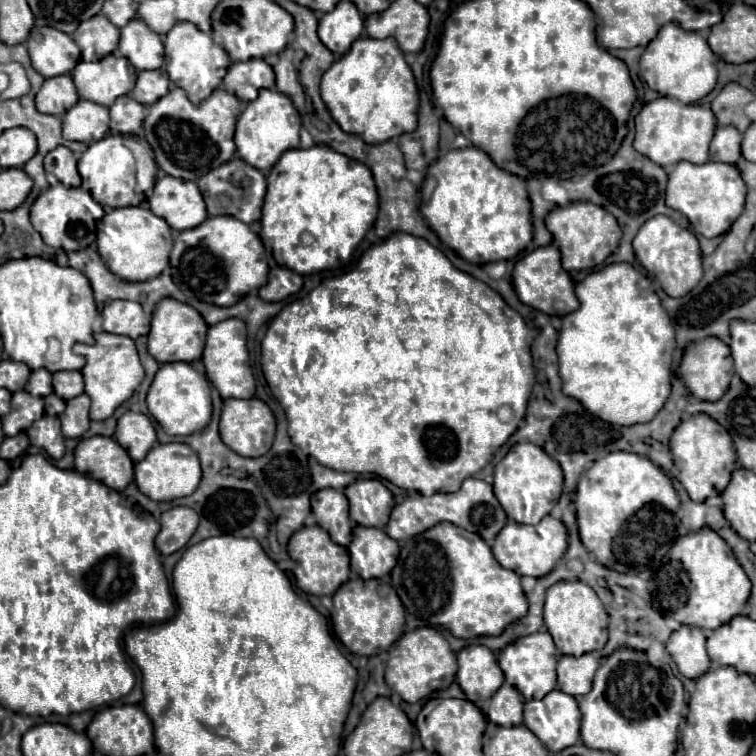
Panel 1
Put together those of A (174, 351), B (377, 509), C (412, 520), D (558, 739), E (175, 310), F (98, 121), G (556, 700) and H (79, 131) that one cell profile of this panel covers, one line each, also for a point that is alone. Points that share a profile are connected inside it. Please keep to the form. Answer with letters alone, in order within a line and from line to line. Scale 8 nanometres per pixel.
A E
B
C
D G
F H

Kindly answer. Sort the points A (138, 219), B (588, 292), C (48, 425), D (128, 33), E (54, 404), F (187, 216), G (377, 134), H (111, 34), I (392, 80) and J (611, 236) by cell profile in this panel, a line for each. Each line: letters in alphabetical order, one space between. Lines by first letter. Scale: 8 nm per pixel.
A
B
C
D
E
F
G I
H
J

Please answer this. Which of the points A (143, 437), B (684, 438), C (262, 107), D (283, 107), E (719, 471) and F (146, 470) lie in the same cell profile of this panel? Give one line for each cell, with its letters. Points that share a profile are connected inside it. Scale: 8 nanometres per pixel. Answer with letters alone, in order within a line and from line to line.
A
B E
C D
F

